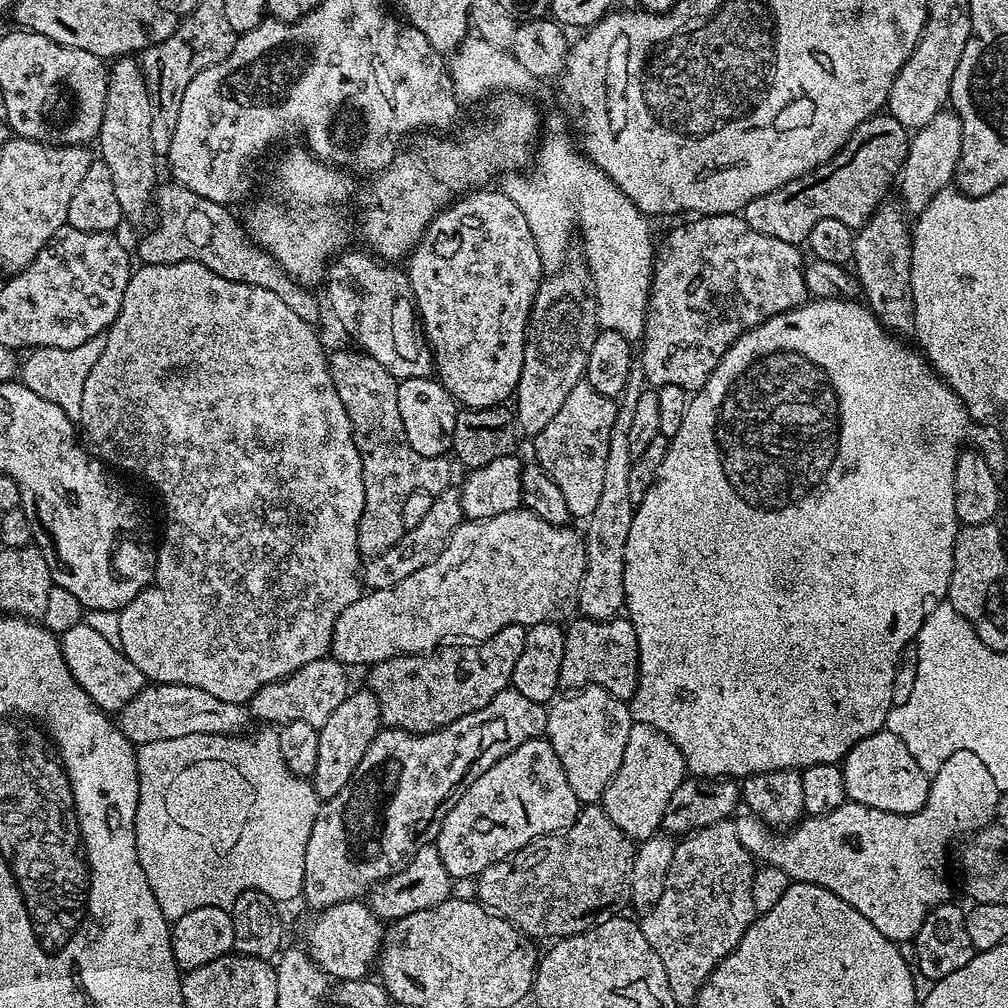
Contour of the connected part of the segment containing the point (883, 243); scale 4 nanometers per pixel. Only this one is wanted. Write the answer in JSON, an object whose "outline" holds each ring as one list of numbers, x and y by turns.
{"outline":[[885,202,877,208,875,214,871,216,870,219,856,232,856,237,854,238,854,254,852,255,851,267,854,269,854,275,858,281,859,291,864,292,863,299,866,301,866,306,871,312,876,315,876,321,880,323,882,327,887,330,888,333,897,338,908,338,915,333,916,323,914,322,914,302,912,301,912,283,910,282,910,266,912,265,912,234,910,231,910,224,906,221,905,213,902,211,901,205,899,203,891,204,891,202]]}

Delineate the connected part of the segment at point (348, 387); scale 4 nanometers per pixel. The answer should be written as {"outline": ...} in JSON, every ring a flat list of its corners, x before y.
{"outline":[[344,348,341,352,331,353,328,356,328,369,330,370,330,378,334,378,334,390,338,390,338,398,342,398,342,406,346,406,346,414,350,418,350,426,354,434,354,442,358,446,358,454,363,458,362,462,362,478,364,479,364,489,366,490,366,498,364,499,364,509,362,510,362,518,360,525,358,525,358,546,360,547,361,557,371,558,382,554,386,550,390,550,390,546,394,546,406,531,404,523,402,522,402,506,406,506,406,498,410,498,410,494,415,492,430,492,439,494,449,487,448,484,452,480,452,472,448,469,448,456,435,456,434,458,426,458,422,454,418,454,418,450,414,450,414,446,406,443,406,434,402,430,402,414,398,414,398,381,392,377,390,370,386,370,386,366,381,366,379,362,374,362,374,358,369,356,363,350,355,350,351,352,350,349]]}

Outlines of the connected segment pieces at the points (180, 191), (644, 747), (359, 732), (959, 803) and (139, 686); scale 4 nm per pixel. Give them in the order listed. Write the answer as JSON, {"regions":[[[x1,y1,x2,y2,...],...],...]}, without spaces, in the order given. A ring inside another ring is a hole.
{"regions":[[[175,182,161,183,154,197,154,223,148,233,140,240,134,256,141,265,170,266,178,262,198,262,214,274,227,280,242,282,250,286,262,286,270,290,302,318,302,322,319,325,320,304,311,287,297,284,295,278,281,266,264,247,257,244,251,232,243,223,236,221,231,207,210,202,202,194,194,194,185,184],[156,220,156,225,155,224],[140,259,140,260,139,260]],[[633,723,630,738,626,738,622,766,618,766,618,774,614,774,610,786,604,791,603,810,624,836,629,836,633,842,648,840,661,831,670,797,685,778,682,750,654,726]],[[367,690,349,691,342,706,338,706,338,710,326,718,318,734,318,762,312,771,310,783,321,801,334,798,334,794,338,794,338,790,350,782,354,770,358,770,358,762,362,762,362,754,366,754,370,742,374,742,381,730,378,698]],[[954,750,954,754,950,754,950,758,946,758,946,762,942,762,939,770,931,776,922,810,909,816,845,802,838,806,838,810,830,810,830,814,801,819,787,835,770,830,767,822,755,814,737,815,734,823,738,842,742,842,742,846,746,846,748,853,760,864,786,870,789,881,797,884,813,884,830,890,830,894,858,910,858,914,867,918,881,934,886,934,886,938,911,942,916,939,928,910,949,899,948,872,944,869,948,864,948,847,955,842,956,836,963,837,987,828,997,819,996,807,1000,804,1001,791,990,770,986,770,986,762,982,762,978,754,970,750]],[[87,622,72,626,70,630,61,633,59,641,63,660,70,667,71,676,105,712,119,712,146,686,147,680,138,670,138,666,130,662,119,648,110,645,106,636,99,634]]]}

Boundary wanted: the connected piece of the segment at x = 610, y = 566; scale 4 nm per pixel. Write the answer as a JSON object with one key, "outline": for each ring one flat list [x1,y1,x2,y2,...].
{"outline":[[634,366,630,370,630,378,626,382,626,390,619,397,616,409,616,421,610,430,610,450,606,454,606,475,602,478,602,495,598,497,598,507,594,514,588,517,586,527,588,532,583,533,584,549,586,550,586,570,582,574,580,587,580,603,578,612,581,617,589,620,615,620,621,615,624,608,624,555,626,554,626,534,630,534,630,522,634,518,636,509,630,502,629,479,630,466,634,457,630,454,630,422,634,409,638,406,638,398,646,391,644,370]]}

